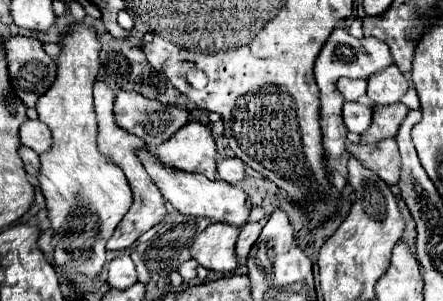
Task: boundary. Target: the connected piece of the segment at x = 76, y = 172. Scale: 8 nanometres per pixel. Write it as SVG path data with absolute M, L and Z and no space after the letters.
M81 23L69 27L63 53L57 57L57 81L35 105L39 119L53 133L53 147L49 153L41 155L41 169L37 177L47 201L53 229L53 265L85 277L101 275L105 263L105 243L133 203L123 171L105 159L97 151L95 143L97 121L91 87L99 69L99 49L101 45L95 29Z

